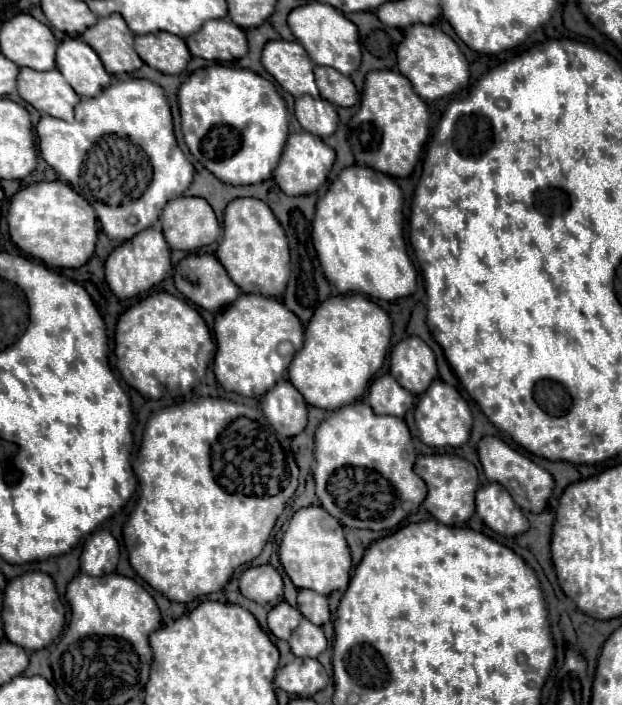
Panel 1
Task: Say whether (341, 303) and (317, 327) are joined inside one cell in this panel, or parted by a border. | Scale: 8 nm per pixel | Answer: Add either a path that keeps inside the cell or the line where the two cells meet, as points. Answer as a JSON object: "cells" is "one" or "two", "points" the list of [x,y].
{"cells":"one","points":[[319,315]]}

